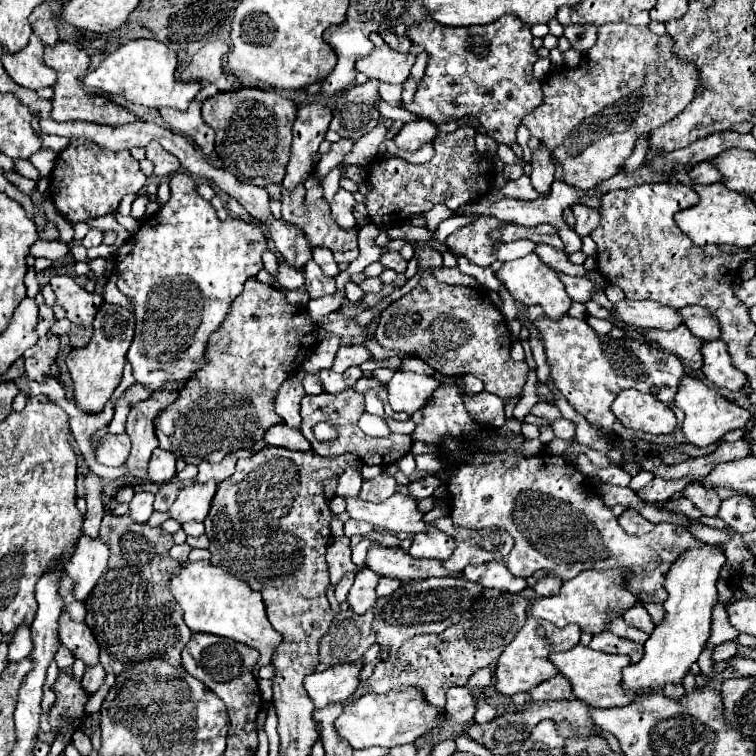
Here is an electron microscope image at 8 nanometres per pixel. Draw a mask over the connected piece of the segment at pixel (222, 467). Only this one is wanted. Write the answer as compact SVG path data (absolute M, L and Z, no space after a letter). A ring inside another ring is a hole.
M229 452L221 462L217 464L209 464L209 462L201 462L199 464L199 472L197 476L193 478L193 482L209 482L209 480L215 480L215 482L221 482L223 478L229 478L235 470L235 462L239 460L239 452Z

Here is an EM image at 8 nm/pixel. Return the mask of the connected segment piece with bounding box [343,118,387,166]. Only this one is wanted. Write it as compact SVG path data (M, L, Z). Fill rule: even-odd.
M381 118L381 120L377 122L377 126L375 126L367 136L361 136L361 138L353 144L351 152L345 156L343 162L355 164L355 166L363 166L363 164L371 162L371 160L377 156L377 148L379 148L379 144L385 140L385 136L387 136L387 128L385 128L385 120Z

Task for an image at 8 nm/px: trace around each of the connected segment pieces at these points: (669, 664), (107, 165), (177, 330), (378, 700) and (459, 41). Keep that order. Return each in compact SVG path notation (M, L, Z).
M703 544L685 550L671 566L665 580L665 590L669 594L663 602L667 612L665 620L645 642L645 654L641 662L623 668L621 686L623 690L635 690L637 700L661 692L665 684L683 684L683 678L689 672L691 664L697 662L699 654L705 650L705 644L711 636L713 606L719 602L715 584L725 560L727 558L717 544Z
M71 138L69 146L57 156L57 164L49 176L53 204L71 224L115 212L125 194L137 194L145 184L147 176L139 170L139 162L129 154L129 150L111 152L89 138Z
M183 172L173 174L171 180L169 180L169 186L171 186L171 198L165 202L165 206L159 212L155 212L151 218L147 218L147 220L141 222L141 228L125 244L121 244L121 248L117 252L117 258L115 258L117 272L119 272L117 288L125 296L129 296L133 300L133 304L135 304L135 320L137 320L137 324L135 324L135 338L133 338L133 344L131 344L131 348L127 352L127 360L133 366L135 380L139 384L147 386L149 392L155 390L155 386L163 386L163 382L167 382L167 378L171 378L171 376L187 380L195 370L199 370L199 366L203 366L203 362L205 362L203 360L205 358L205 348L207 348L207 342L209 342L211 332L215 332L219 328L219 324L227 316L227 310L229 310L231 302L241 294L243 284L249 278L256 277L257 272L263 268L261 256L267 250L267 238L265 238L265 234L263 234L263 230L261 230L259 224L249 224L249 222L243 222L241 218L233 218L233 216L227 218L227 220L219 220L217 218L217 210L211 206L211 202L205 200L205 198L201 198L197 194L197 182L189 174L183 174Z
M391 690L391 694L365 694L355 702L345 704L343 714L335 720L335 730L339 738L347 740L355 750L383 746L393 748L399 744L409 744L421 738L423 734L439 726L441 710L433 706L423 706L423 696L419 690Z
M507 14L491 24L465 26L465 28L447 28L425 18L423 22L409 26L405 36L411 38L413 44L423 46L425 52L429 54L427 70L419 82L415 100L407 106L409 112L427 118L435 124L459 120L463 116L477 116L481 126L487 130L487 136L491 136L497 144L509 144L509 146L515 144L517 126L527 114L531 114L543 102L541 82L533 78L533 64L539 60L539 56L531 44L533 36L527 24L517 22L515 16Z

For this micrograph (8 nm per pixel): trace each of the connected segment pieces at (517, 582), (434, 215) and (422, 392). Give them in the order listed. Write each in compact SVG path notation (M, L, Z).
M487 562L487 564L467 568L463 572L463 576L467 580L481 582L485 588L497 588L497 590L511 592L511 594L517 594L517 592L527 588L525 578L513 576L501 562Z
M437 204L433 206L429 212L425 212L425 218L427 218L427 228L429 230L435 230L439 226L439 222L443 222L445 218L449 216L455 216L453 210L449 210L445 204Z
M395 372L387 384L389 404L395 412L415 414L423 408L423 402L439 386L433 376L421 376L413 372Z

